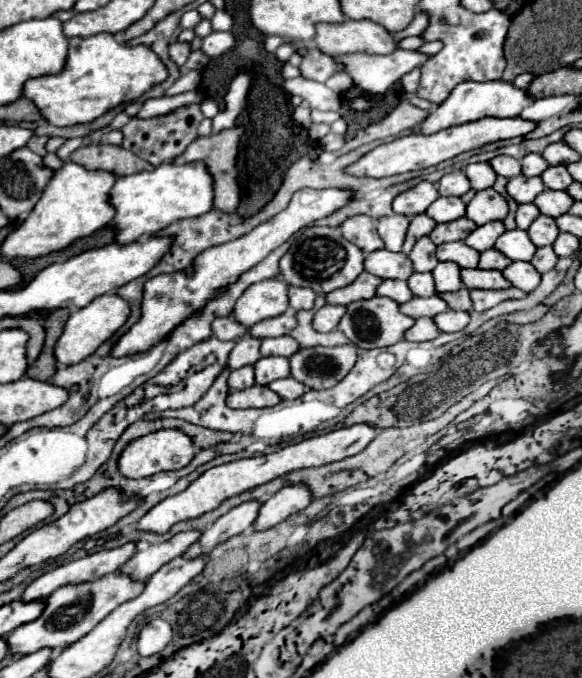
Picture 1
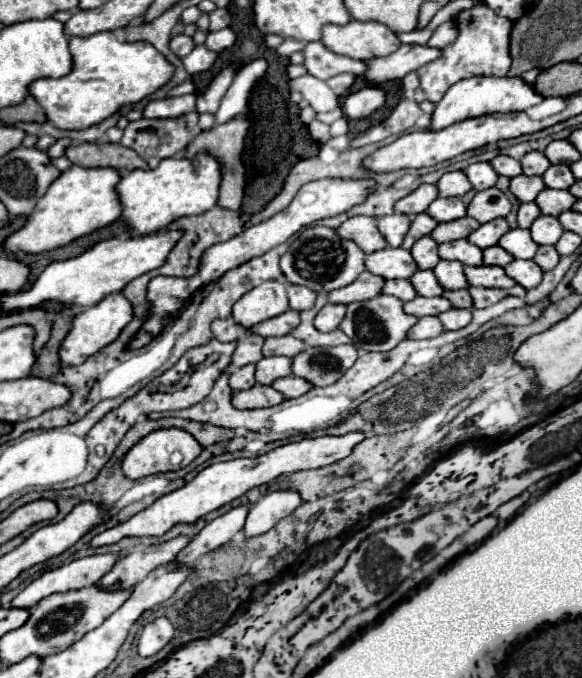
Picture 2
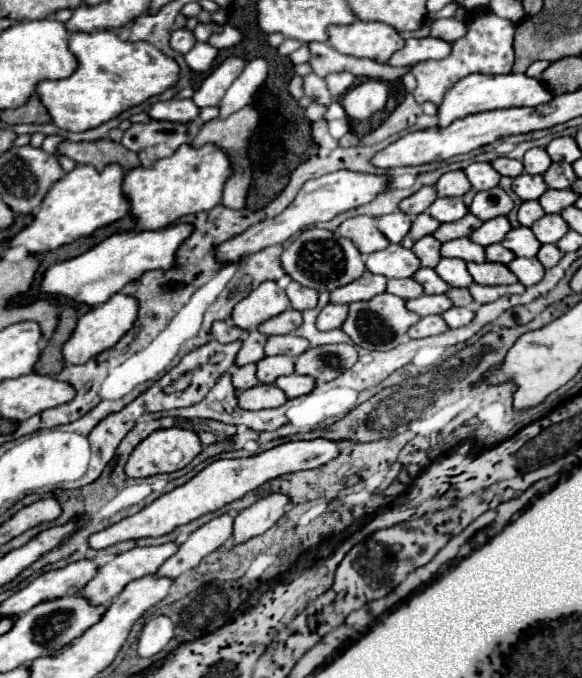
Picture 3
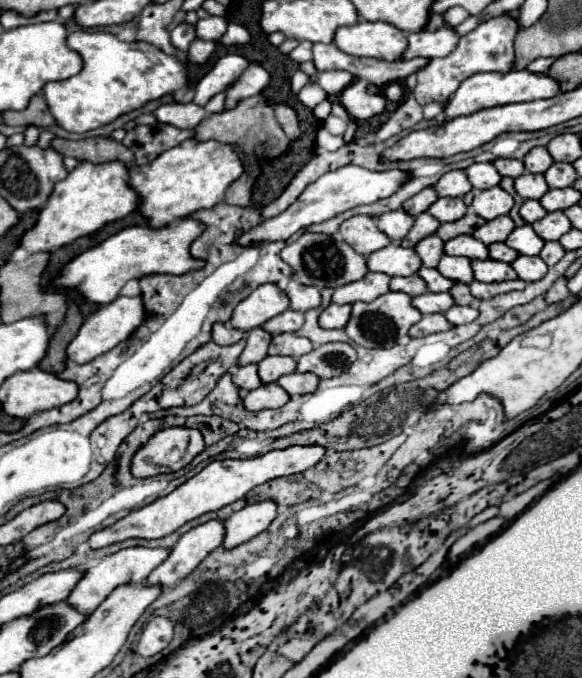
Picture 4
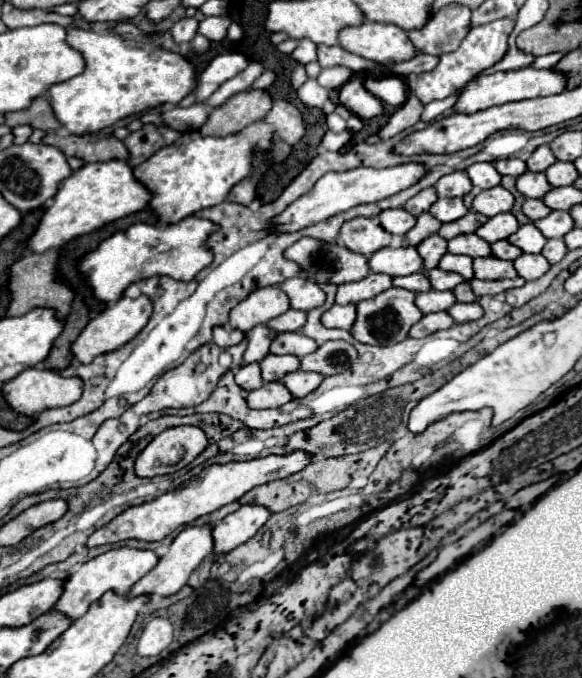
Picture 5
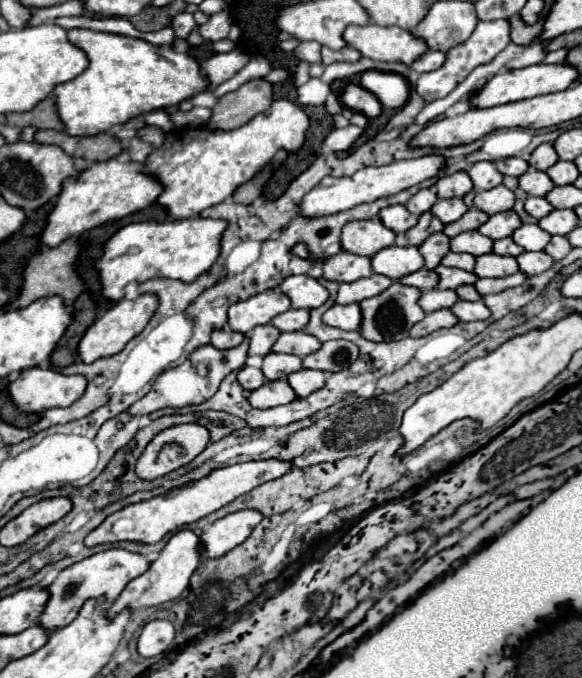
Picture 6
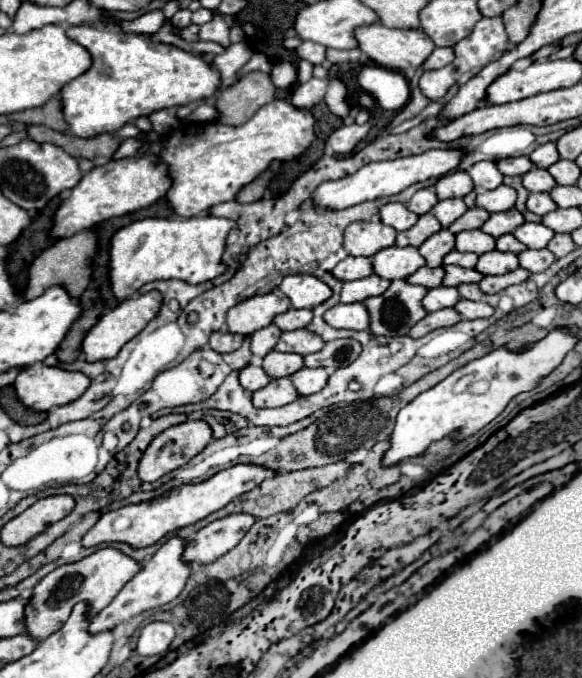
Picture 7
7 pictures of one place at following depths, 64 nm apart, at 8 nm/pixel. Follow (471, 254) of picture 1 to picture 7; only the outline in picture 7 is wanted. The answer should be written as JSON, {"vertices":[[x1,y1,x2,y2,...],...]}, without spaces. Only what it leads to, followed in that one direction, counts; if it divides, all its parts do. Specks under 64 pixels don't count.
{"vertices":[[468,230,456,234,456,250,458,252,474,252,474,254,486,254,494,250,496,240,482,230]]}

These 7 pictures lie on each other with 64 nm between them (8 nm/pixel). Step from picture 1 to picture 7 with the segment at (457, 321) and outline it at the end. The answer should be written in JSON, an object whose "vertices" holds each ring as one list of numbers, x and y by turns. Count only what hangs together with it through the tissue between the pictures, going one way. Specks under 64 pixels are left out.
{"vertices":[[458,300,454,310,464,320,476,320,476,318,490,318,494,314,494,308,486,302,472,302,472,300]]}

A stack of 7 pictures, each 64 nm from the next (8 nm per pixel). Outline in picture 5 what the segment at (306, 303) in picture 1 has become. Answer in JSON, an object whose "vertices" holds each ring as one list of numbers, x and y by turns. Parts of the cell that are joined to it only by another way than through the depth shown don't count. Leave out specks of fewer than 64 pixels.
{"vertices":[[294,276,294,278,288,278,284,284,282,284,282,290,288,294,290,298,290,308,294,310,312,310,312,308,318,308,324,304,324,292,320,290,320,286,316,282,310,282,308,278,304,276]]}

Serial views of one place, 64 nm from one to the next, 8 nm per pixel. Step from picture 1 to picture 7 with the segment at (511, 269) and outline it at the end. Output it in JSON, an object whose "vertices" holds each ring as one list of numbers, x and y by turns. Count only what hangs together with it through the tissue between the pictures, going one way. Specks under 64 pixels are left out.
{"vertices":[[542,248,542,250,524,250,518,254,518,260,520,266,528,272,544,272,556,258,548,248]]}

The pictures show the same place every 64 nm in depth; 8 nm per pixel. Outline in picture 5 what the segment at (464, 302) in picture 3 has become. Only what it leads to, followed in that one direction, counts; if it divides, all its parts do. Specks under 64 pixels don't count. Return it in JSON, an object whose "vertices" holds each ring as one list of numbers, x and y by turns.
{"vertices":[[468,282,458,284,452,292,454,292,454,296,456,296,458,302,466,302,466,304,470,304,470,302,476,302,476,300,478,300,478,298,474,296,474,292,472,292,472,288,470,288]]}

